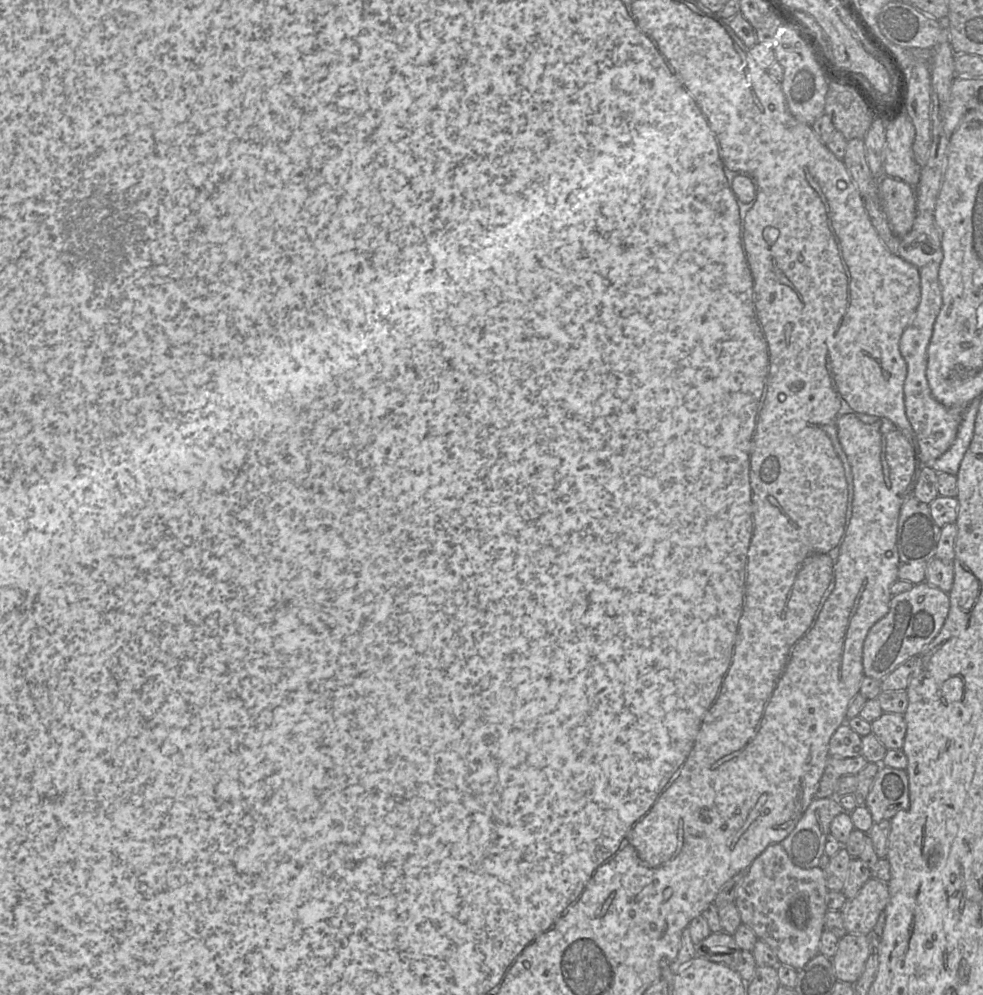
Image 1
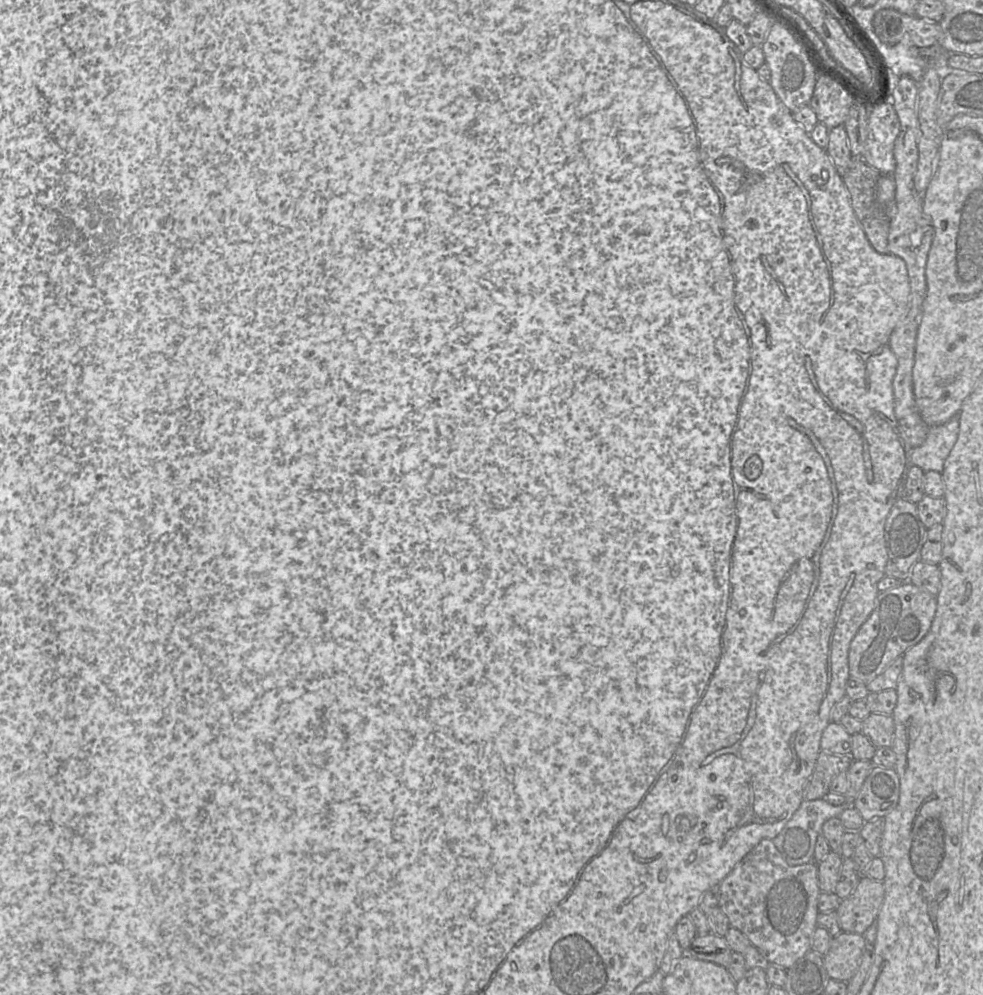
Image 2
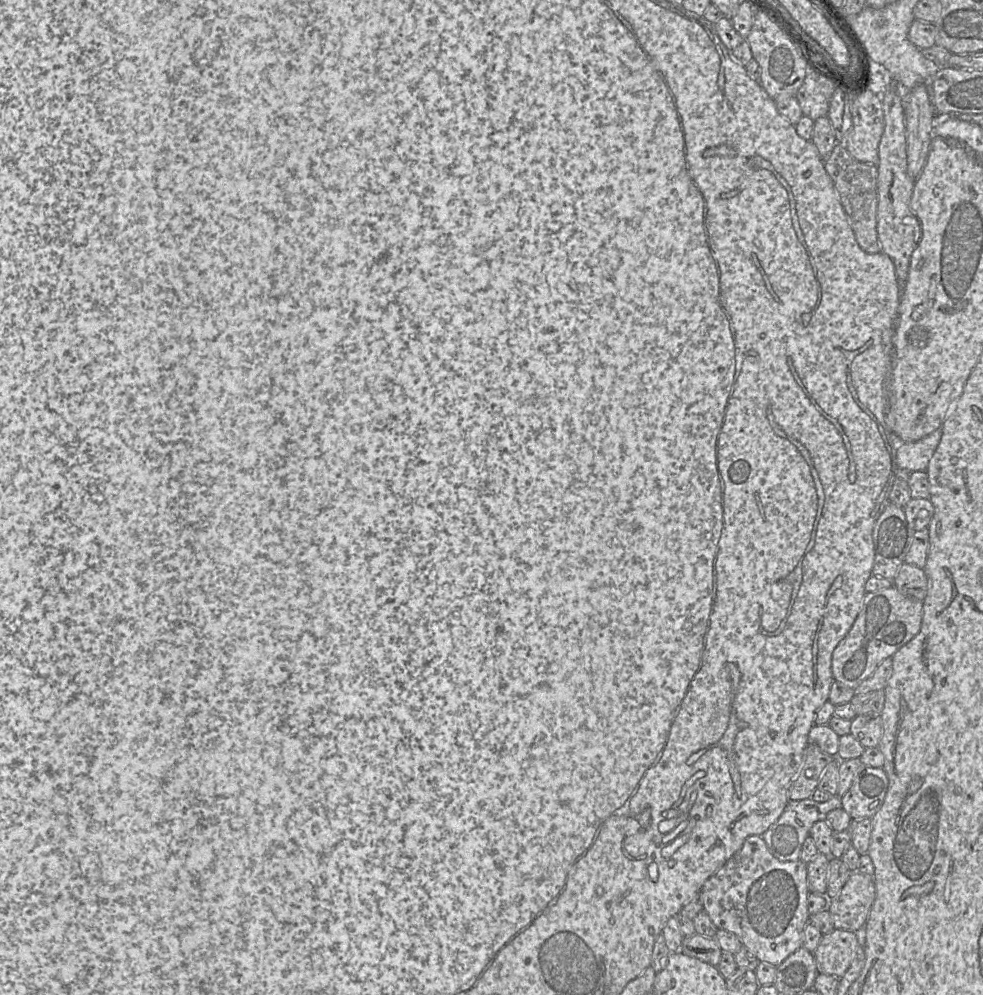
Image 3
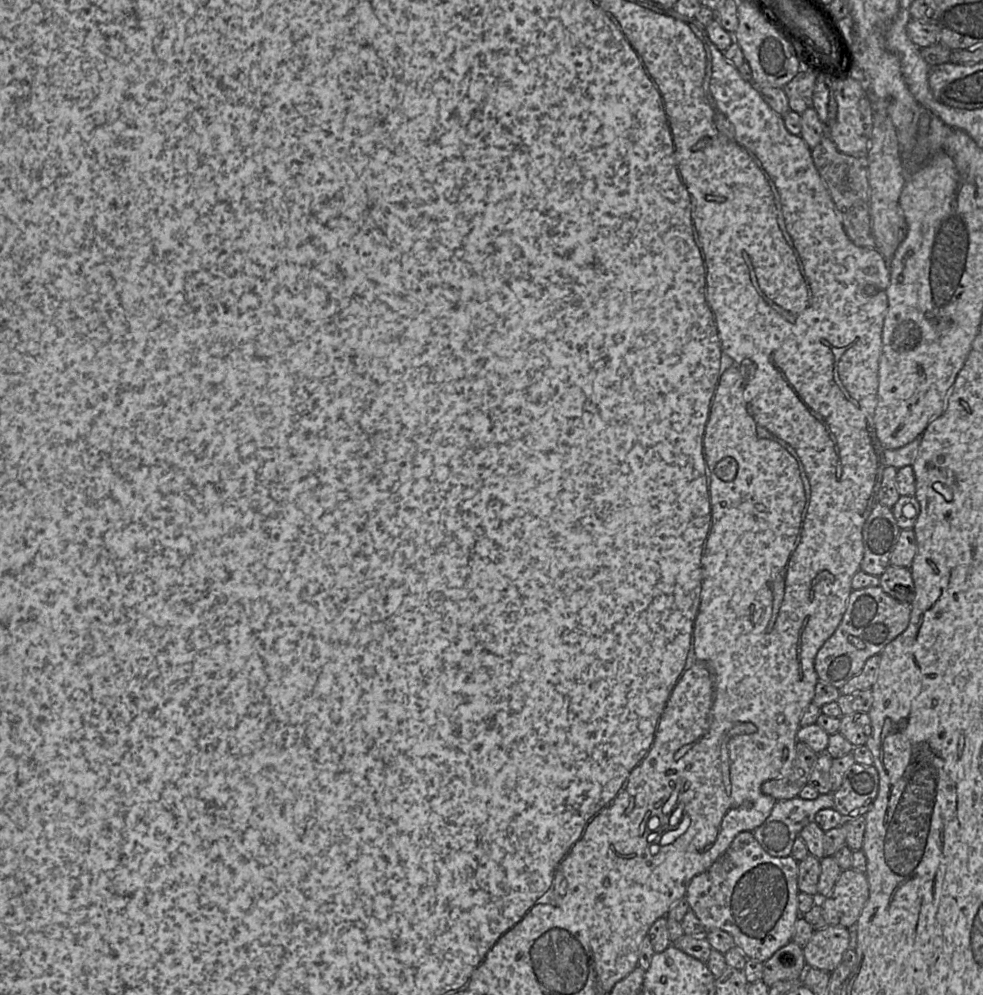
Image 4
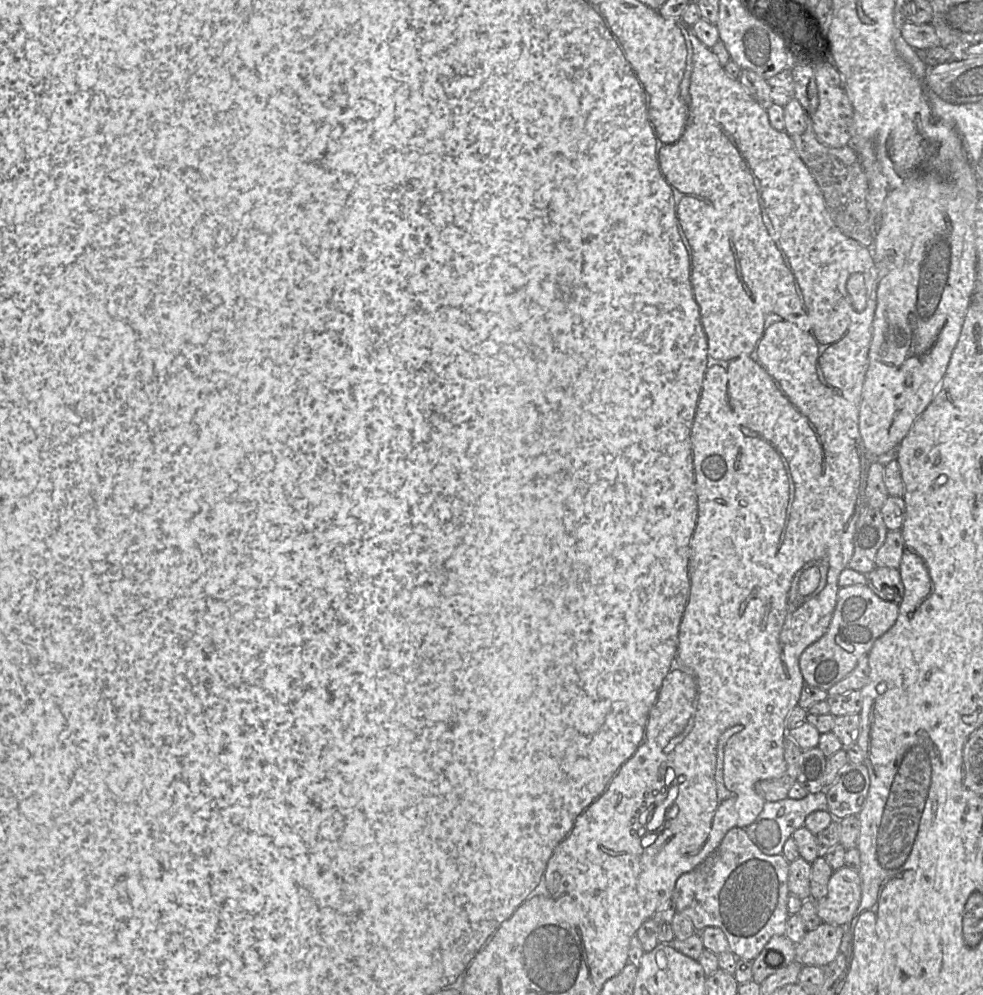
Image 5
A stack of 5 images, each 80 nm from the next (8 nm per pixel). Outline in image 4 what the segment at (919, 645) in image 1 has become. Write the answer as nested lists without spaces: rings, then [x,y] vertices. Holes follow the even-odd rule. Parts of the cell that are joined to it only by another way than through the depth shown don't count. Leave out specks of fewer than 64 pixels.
[[[880,586],[853,589],[840,624],[815,657],[819,682],[840,689],[861,672],[870,657],[880,655],[891,641],[906,630],[910,614],[909,603],[894,599]]]

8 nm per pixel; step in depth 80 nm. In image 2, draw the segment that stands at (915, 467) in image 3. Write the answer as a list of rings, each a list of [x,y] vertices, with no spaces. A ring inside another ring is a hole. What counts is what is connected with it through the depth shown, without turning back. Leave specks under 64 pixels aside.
[[[959,411],[946,423],[930,428],[925,441],[916,447],[908,448],[908,462],[924,472],[941,472],[957,440]]]

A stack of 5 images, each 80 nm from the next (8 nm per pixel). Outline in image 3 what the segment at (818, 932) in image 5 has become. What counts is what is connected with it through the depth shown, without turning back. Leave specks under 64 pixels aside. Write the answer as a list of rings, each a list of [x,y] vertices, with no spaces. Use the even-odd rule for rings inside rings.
[[[835,929],[824,934],[813,952],[819,973],[843,977],[855,958],[858,947],[855,932]]]

